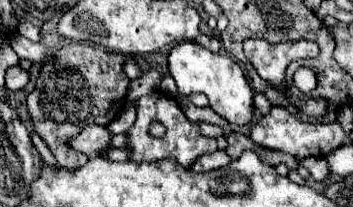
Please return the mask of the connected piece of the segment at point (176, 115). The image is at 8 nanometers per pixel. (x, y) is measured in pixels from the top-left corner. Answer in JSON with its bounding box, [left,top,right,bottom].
[128,91,216,167]

